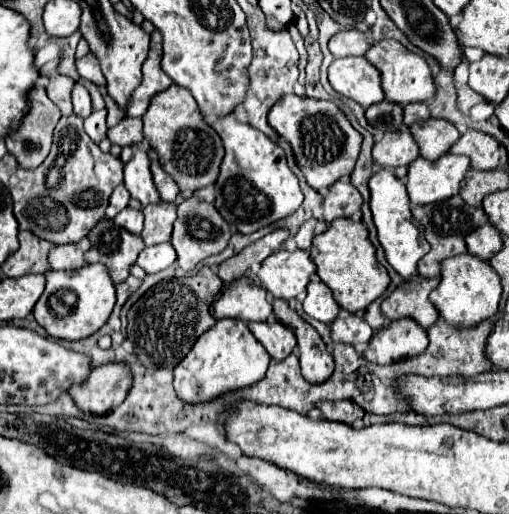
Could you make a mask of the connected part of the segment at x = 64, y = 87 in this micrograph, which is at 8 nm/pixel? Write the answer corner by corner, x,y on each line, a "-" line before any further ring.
51,76
49,78
49,84
47,84
47,96
51,98
51,102
55,102
59,106
59,110
63,112
63,116
69,116
73,114
73,108
71,108
71,88
73,88
75,80
69,78
69,76

